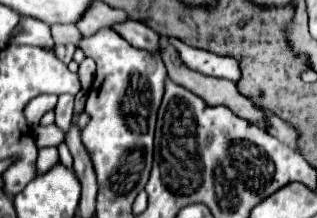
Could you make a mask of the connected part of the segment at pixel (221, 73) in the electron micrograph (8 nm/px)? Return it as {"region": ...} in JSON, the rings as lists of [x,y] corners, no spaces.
{"region":[[[168,38],[168,42],[172,46],[176,46],[180,58],[184,60],[184,64],[188,68],[192,68],[196,72],[202,72],[206,76],[218,76],[218,78],[228,78],[232,82],[238,82],[240,68],[238,68],[238,62],[234,58],[216,56],[216,54],[206,52],[206,50],[184,46],[184,42],[180,42],[178,38]]]}

